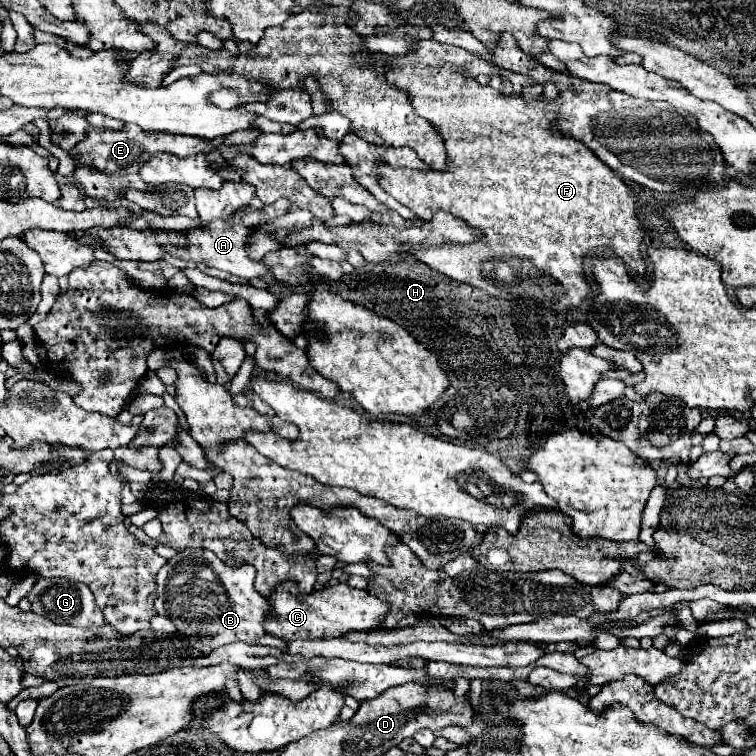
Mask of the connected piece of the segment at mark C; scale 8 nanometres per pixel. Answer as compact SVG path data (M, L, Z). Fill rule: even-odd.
M287 581L277 585L277 591L267 601L273 607L273 617L265 621L265 629L269 635L283 641L331 639L343 637L347 633L383 631L383 621L389 615L389 603L379 601L367 591L353 589L347 583L339 583L335 587L325 587L323 591L313 591L311 595L305 595L297 589L297 585Z

